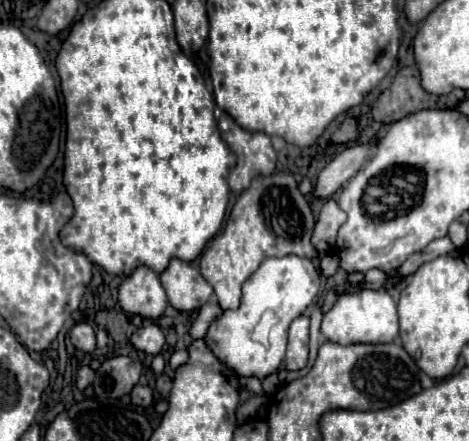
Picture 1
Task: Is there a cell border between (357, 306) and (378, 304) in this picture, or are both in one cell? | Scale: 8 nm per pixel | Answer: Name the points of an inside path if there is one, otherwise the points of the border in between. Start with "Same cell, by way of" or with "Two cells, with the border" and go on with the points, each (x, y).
Same cell, by way of (360, 317)

